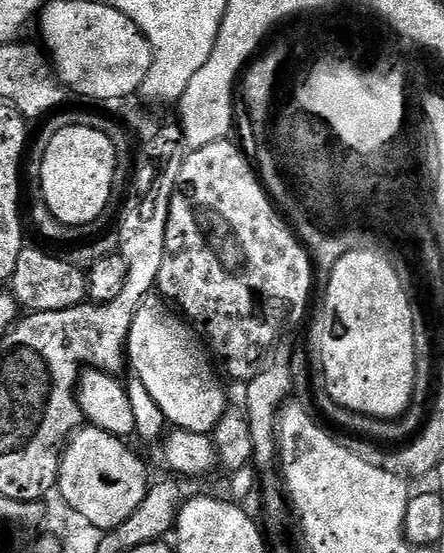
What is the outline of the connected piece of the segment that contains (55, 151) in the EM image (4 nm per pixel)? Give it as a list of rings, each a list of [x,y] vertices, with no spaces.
[[[74,125],[55,133],[40,160],[40,189],[50,213],[64,226],[78,227],[92,222],[107,211],[114,185],[114,145],[98,129]]]

